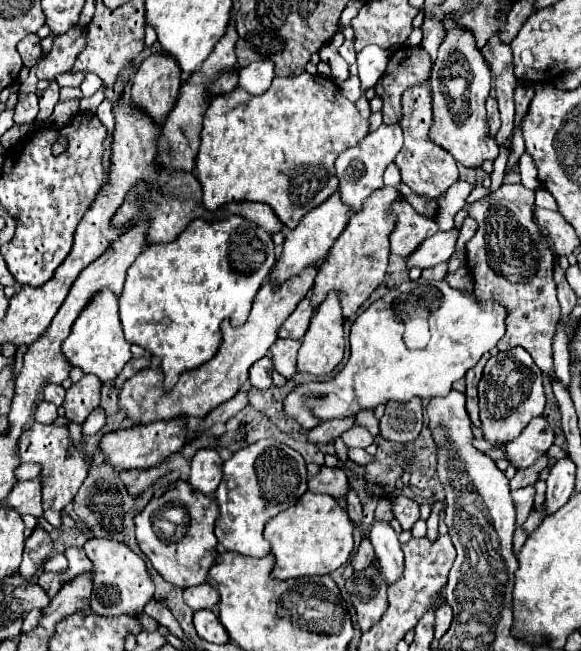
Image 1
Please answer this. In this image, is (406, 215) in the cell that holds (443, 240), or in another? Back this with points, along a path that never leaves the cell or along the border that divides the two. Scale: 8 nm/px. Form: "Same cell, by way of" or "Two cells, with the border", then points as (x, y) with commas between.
Two cells, with the border (405, 258), (411, 255), (413, 251), (416, 251), (417, 247), (420, 247), (420, 244), (425, 239), (432, 237), (437, 231), (440, 231)

